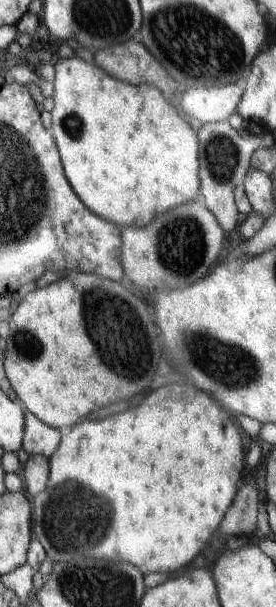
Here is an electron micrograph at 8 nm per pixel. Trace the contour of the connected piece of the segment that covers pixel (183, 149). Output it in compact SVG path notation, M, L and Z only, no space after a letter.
M77 57L71 59L59 59L54 63L55 69L55 109L51 112L53 115L53 125L51 131L53 135L57 135L57 147L61 147L61 159L65 159L65 176L69 175L69 184L75 189L75 193L80 197L81 201L91 211L95 212L100 219L105 219L115 226L136 226L137 228L148 227L159 214L163 214L168 210L173 210L182 204L191 202L192 200L201 199L200 180L199 180L199 159L198 159L198 135L192 129L180 111L177 111L169 101L163 99L163 95L151 87L151 85L141 85L141 87L133 87L127 83L121 83L113 77L109 77L105 71L101 71L99 67L85 63Z

